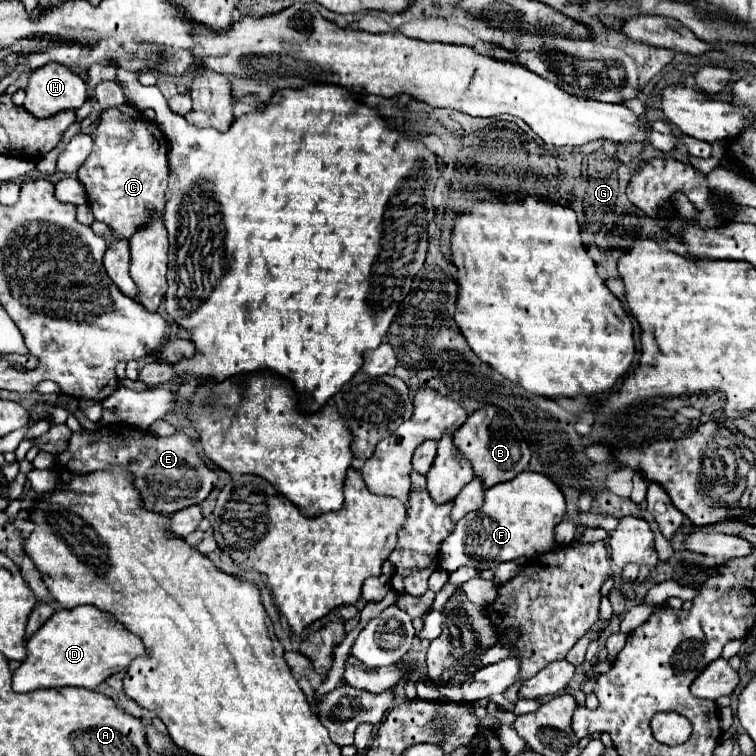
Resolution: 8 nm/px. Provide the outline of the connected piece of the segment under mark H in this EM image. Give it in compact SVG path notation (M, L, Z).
M47 63L31 73L23 107L35 117L51 117L65 109L79 109L87 97L85 81L61 63Z

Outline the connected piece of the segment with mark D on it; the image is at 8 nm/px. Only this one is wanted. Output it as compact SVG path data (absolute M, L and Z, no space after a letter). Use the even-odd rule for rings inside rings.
M93 605L55 611L51 619L27 639L27 649L27 659L13 673L13 691L17 693L67 685L95 689L109 675L127 669L137 655L149 655L137 635Z

